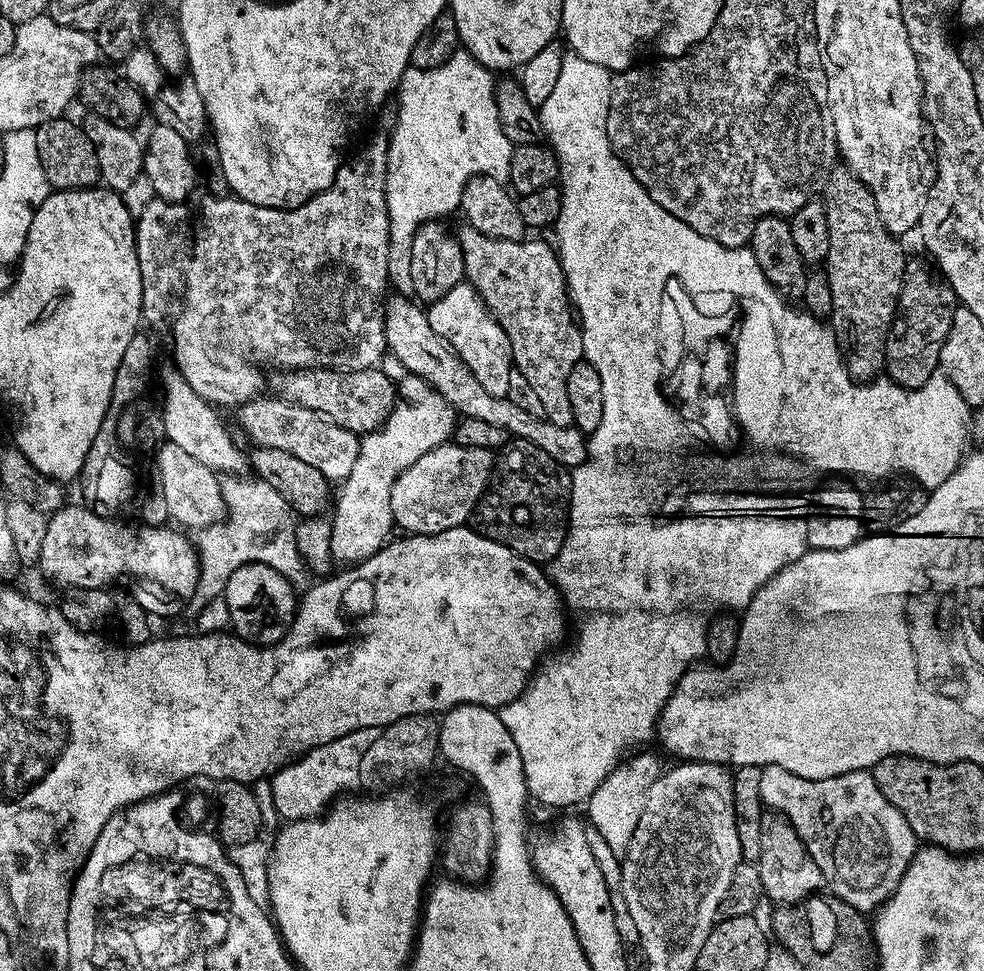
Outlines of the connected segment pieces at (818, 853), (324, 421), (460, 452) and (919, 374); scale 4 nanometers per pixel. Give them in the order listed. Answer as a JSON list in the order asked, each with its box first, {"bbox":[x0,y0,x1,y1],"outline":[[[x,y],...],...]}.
[{"bbox":[758,764,918,910],"outline":[[[773,764],[763,765],[759,772],[758,791],[761,805],[765,809],[787,816],[812,856],[812,861],[824,875],[826,888],[836,895],[837,901],[849,903],[859,910],[872,907],[875,909],[895,892],[904,871],[918,851],[918,838],[912,833],[908,819],[888,801],[882,790],[878,790],[878,782],[874,782],[871,771],[847,772],[841,776],[821,780],[807,780]]]},{"bbox":[238,398,361,482],"outline":[[[283,398],[264,399],[251,400],[238,408],[240,424],[248,431],[253,445],[286,450],[286,454],[302,458],[306,466],[322,470],[322,474],[330,482],[342,482],[348,477],[350,470],[354,470],[354,461],[358,459],[361,441],[357,433],[338,426],[327,416],[321,416],[319,412],[304,408],[300,404],[291,404]]]},{"bbox":[390,442,494,536],"outline":[[[455,442],[439,444],[434,450],[422,454],[414,466],[410,466],[398,477],[390,494],[392,518],[397,529],[418,536],[433,536],[436,532],[445,532],[451,528],[459,528],[469,523],[470,517],[475,513],[476,504],[488,486],[492,477],[494,456],[489,449],[462,446]]]},{"bbox":[884,259,958,388],"outline":[[[912,259],[907,261],[906,268],[908,273],[902,282],[900,303],[886,342],[884,366],[887,379],[903,388],[921,388],[940,368],[942,346],[950,334],[958,301],[948,281],[935,271],[927,272]]]}]

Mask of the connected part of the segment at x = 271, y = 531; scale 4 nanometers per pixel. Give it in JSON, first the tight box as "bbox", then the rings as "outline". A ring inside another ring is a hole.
{"bbox":[189,475,312,610],"outline":[[[225,475],[220,481],[225,517],[219,524],[211,524],[197,531],[194,538],[199,558],[198,582],[189,603],[198,610],[212,600],[219,599],[226,582],[238,567],[246,564],[268,565],[287,578],[298,590],[307,589],[312,574],[296,544],[297,519],[278,490],[260,477]]]}

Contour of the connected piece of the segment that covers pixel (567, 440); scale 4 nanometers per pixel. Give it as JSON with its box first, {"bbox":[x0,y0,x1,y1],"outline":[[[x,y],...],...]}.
{"bbox":[384,294,588,470],"outline":[[[402,294],[391,295],[385,305],[384,329],[387,353],[393,355],[405,367],[407,373],[423,378],[436,392],[442,394],[459,415],[482,418],[482,422],[501,427],[515,439],[533,442],[534,446],[538,446],[569,470],[580,467],[588,458],[585,433],[575,425],[557,426],[542,416],[534,416],[519,401],[507,396],[490,395],[450,346],[449,340],[435,333],[425,309],[419,303]]]}

